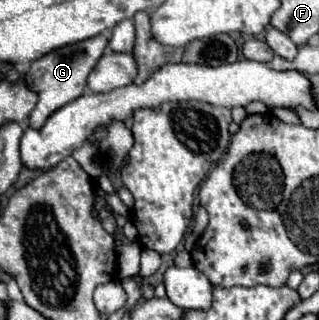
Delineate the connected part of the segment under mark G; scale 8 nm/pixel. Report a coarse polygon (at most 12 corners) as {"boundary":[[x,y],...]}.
{"boundary":[[104,35],[34,61],[26,83],[38,93],[30,127],[86,89],[106,51]]}

